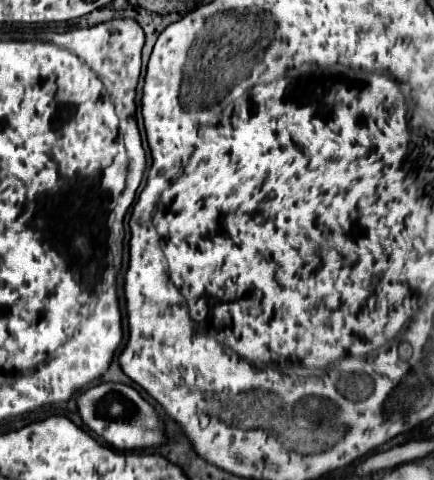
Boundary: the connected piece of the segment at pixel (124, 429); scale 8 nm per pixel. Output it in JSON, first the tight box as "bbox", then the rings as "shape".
{"bbox":[77,383,167,451],"shape":[[[101,383],[77,399],[79,413],[83,417],[83,423],[99,437],[103,437],[111,447],[121,451],[133,451],[133,449],[149,449],[149,447],[161,447],[167,443],[165,423],[153,409],[149,401],[145,401],[137,389],[123,385],[123,383]]]}

